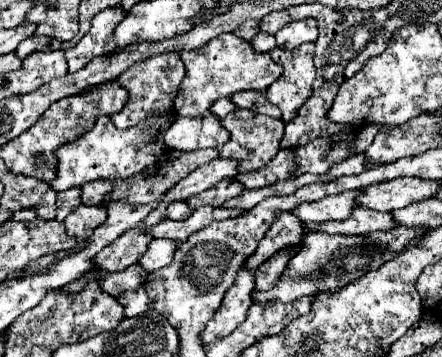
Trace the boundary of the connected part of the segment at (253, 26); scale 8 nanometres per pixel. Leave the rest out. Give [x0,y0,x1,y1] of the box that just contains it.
[235,20,261,42]

